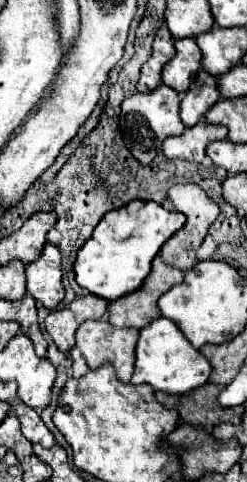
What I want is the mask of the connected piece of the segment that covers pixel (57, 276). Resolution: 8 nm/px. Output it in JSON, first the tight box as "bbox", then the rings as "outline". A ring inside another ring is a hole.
{"bbox":[26,243,64,309],"outline":[[[46,243],[40,259],[26,265],[28,293],[46,309],[56,309],[58,303],[64,299],[60,259],[60,249],[52,243]]]}

